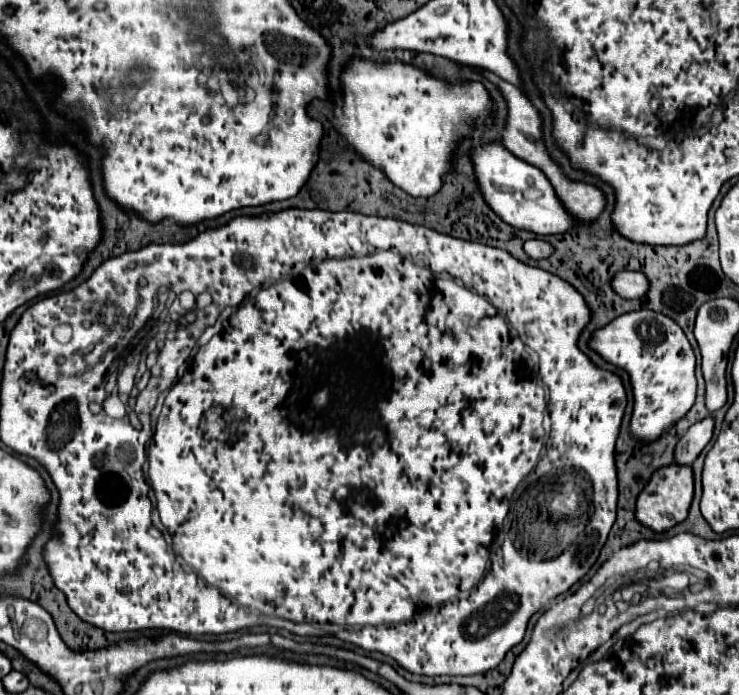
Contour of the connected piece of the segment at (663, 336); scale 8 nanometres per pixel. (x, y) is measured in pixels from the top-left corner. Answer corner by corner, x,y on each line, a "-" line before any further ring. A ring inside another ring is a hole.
637,310
621,314
617,320
593,332
589,340
605,362
623,368
629,374
633,388
633,414
629,430
639,442
655,442
665,430
675,426
693,406
697,380
695,380
695,354
685,332
667,318
653,310

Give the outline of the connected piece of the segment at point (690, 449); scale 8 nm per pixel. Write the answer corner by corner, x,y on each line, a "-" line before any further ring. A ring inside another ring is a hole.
705,418
693,424
675,446
675,464
691,466
711,440
711,434
713,434
713,418

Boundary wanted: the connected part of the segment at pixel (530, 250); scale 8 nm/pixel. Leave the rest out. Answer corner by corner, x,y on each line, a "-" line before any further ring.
527,240
523,244
523,250
529,258
533,260
539,260
539,258
549,258
553,254
553,246
545,240

